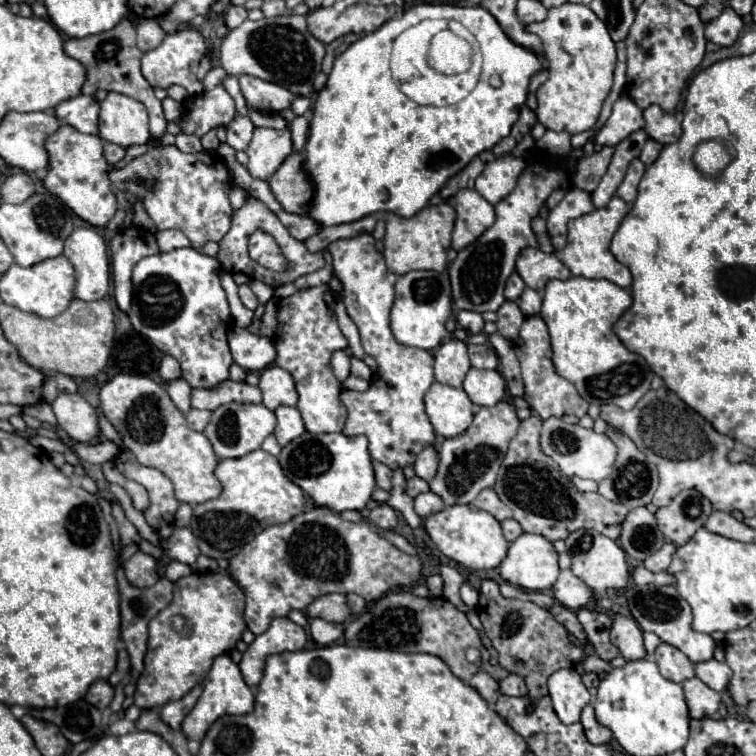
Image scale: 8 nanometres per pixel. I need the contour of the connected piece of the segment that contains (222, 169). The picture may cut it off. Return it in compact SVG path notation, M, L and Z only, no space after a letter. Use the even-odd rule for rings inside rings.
M158 145L152 151L132 159L122 169L110 169L108 177L116 191L136 195L144 211L150 215L158 229L178 229L192 241L194 249L202 249L206 241L220 241L231 226L233 209L228 201L228 193L232 187L230 171L222 163L220 157L212 157L214 153L182 153L176 145ZM202 155L206 155L206 163L202 163ZM154 177L156 185L152 191L146 191L138 179Z

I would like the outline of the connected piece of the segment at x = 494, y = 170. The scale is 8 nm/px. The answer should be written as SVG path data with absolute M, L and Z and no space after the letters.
M514 155L498 157L486 163L484 171L478 175L476 191L484 199L488 199L488 203L496 205L500 199L508 197L514 191L522 169L524 169L524 159Z

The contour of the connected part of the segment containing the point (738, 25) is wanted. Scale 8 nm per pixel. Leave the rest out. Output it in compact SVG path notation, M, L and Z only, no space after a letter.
M726 7L718 19L706 25L706 39L720 47L730 47L738 39L742 27L742 19L730 7Z

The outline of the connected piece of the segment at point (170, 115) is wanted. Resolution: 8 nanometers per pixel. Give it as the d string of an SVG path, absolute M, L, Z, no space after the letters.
M166 97L166 99L162 101L162 105L164 105L166 121L174 121L174 119L178 119L178 117L182 115L182 103L178 103L178 101L174 101L174 99Z

